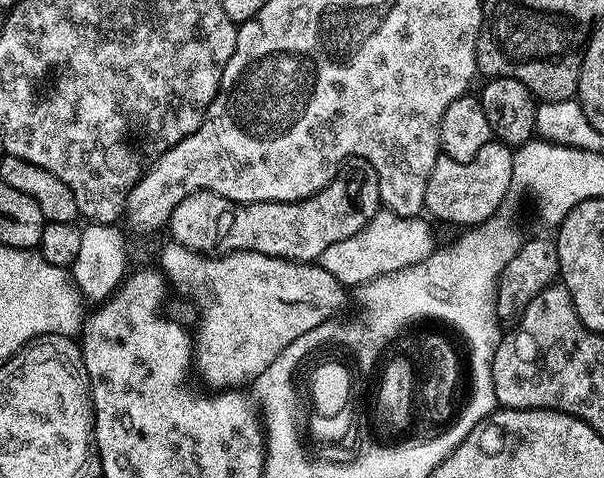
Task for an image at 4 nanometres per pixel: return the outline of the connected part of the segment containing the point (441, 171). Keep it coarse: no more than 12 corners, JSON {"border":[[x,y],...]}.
{"border":[[481,145],[441,157],[423,206],[432,220],[478,227],[511,195],[513,151]]}

